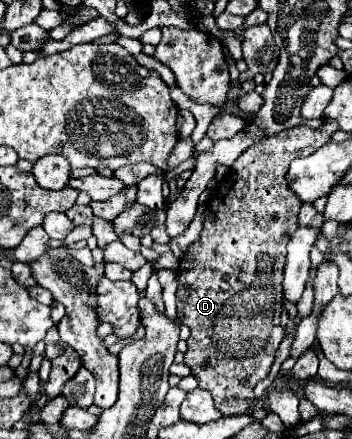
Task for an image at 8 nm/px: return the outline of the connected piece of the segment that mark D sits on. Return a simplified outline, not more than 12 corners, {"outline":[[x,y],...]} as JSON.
{"outline":[[336,131],[246,149],[180,259],[184,363],[248,413],[284,339],[302,201],[288,165]]}

